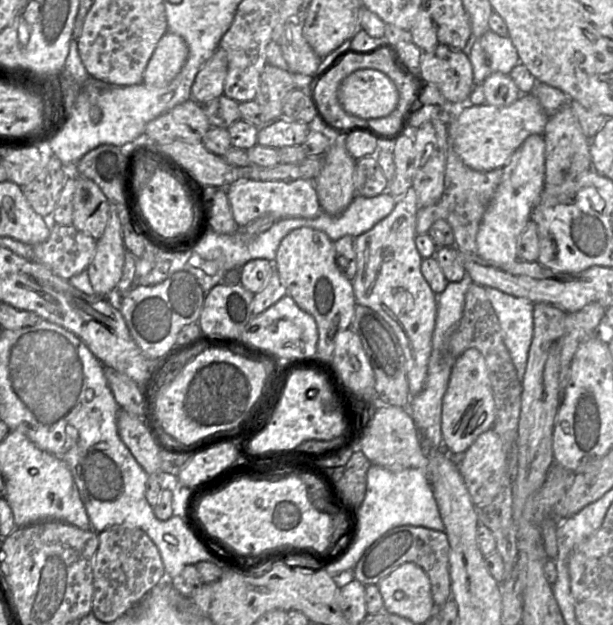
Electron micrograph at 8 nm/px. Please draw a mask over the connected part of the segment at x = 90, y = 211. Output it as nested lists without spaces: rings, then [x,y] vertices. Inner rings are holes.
[[[77,176],[72,205],[72,226],[99,240],[104,234],[110,210],[110,203],[99,186],[88,178]]]

